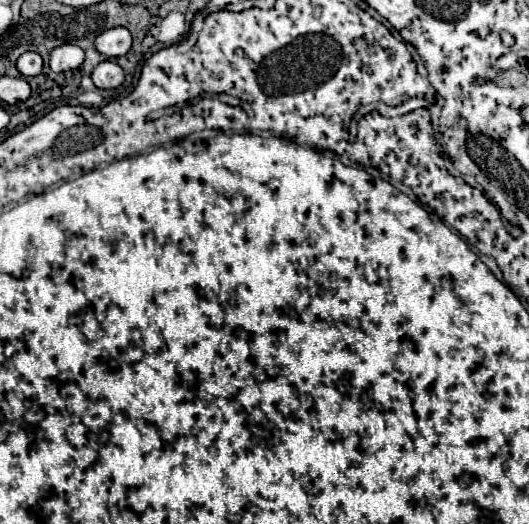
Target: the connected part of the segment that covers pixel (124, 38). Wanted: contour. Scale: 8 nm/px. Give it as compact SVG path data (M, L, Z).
M113 27L103 31L101 35L97 35L95 39L95 47L99 53L103 53L105 57L113 59L113 57L121 57L129 51L131 47L131 33L125 27Z

